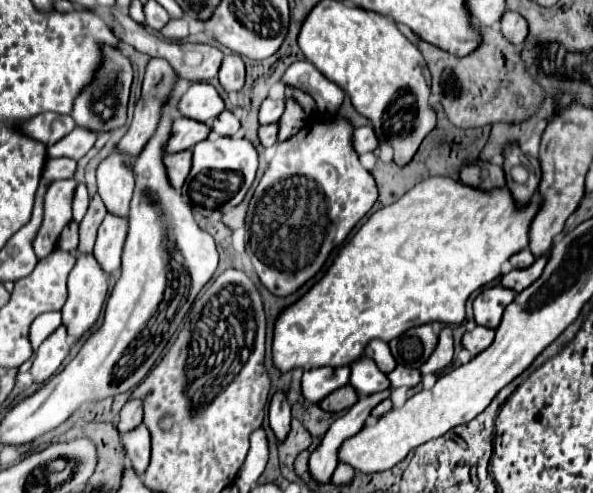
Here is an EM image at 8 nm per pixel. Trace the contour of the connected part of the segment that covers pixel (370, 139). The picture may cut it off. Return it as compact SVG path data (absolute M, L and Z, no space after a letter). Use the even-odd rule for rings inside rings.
M365 125L365 127L359 127L353 135L353 145L355 145L355 151L357 153L367 153L367 151L373 151L377 145L379 145L379 139L377 135L373 133L373 127L371 125Z

